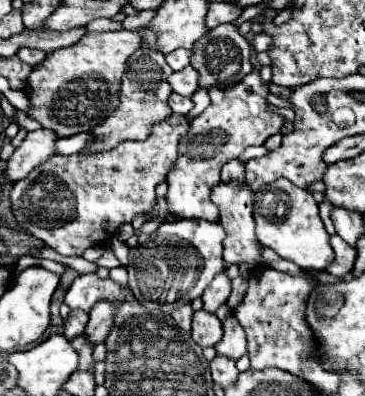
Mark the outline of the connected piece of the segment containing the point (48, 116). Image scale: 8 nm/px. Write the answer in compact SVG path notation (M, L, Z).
M91 32L75 46L51 52L39 66L33 68L27 80L27 98L31 102L29 116L57 132L61 138L77 132L89 132L119 106L121 78L129 56L143 46L139 32Z

